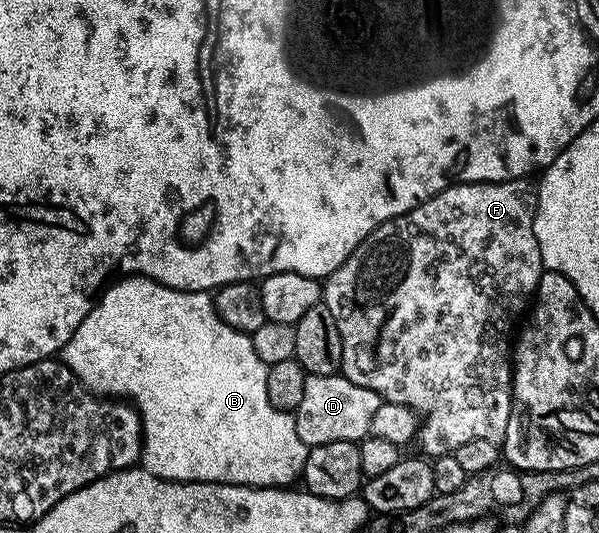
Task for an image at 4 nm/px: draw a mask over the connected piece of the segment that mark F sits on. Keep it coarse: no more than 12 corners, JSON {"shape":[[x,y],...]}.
{"shape":[[457,182],[323,282],[432,459],[504,443],[537,186]]}

